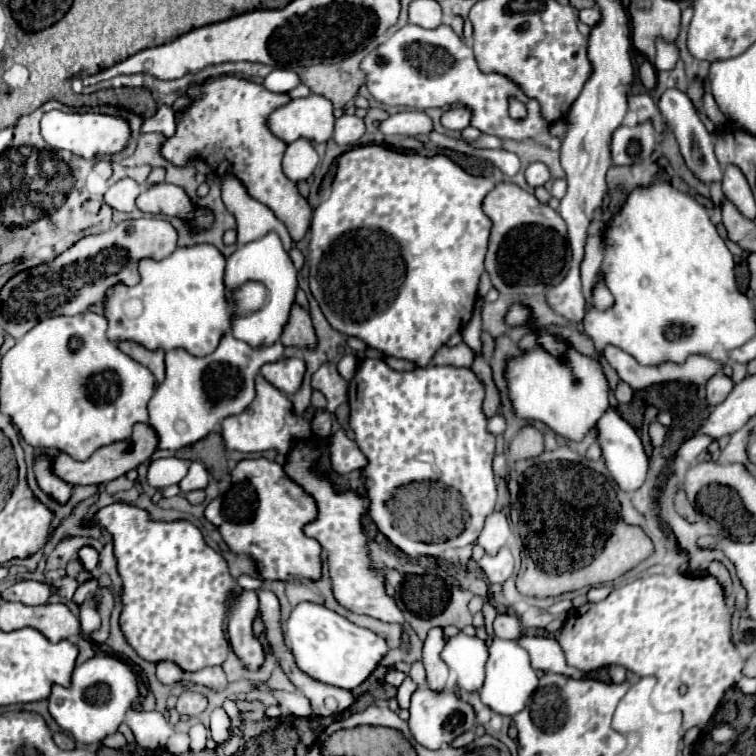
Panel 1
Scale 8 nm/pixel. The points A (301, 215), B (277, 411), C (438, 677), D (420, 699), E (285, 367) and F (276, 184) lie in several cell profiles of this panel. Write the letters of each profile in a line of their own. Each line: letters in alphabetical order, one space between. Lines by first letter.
A F
B
C
D
E

